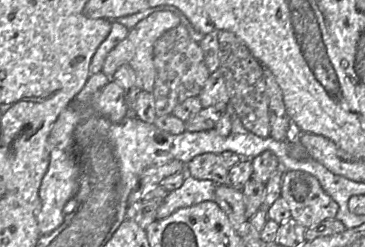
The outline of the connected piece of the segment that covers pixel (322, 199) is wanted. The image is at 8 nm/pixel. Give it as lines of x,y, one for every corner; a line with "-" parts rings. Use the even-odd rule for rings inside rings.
299,170
284,173
281,197
288,205
291,218
305,228
335,218
339,208
315,176

